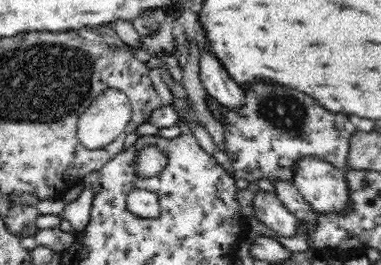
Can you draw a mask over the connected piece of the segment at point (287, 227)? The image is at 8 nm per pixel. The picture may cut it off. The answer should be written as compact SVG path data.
M260 192L253 199L255 216L275 236L293 238L301 232L301 220L288 211L288 208L273 193Z

